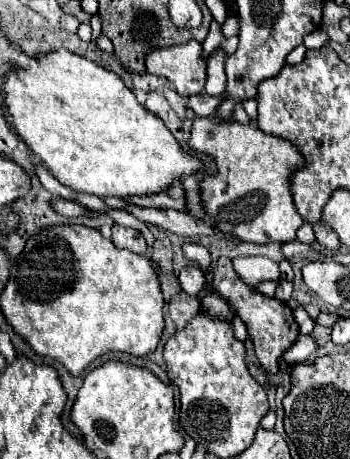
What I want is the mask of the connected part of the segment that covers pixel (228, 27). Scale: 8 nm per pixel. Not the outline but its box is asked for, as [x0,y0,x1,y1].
[222,17,240,38]

